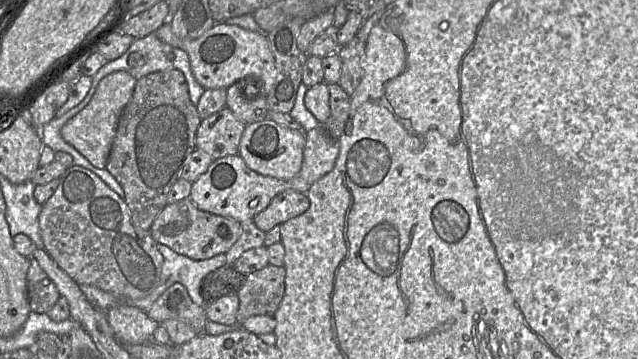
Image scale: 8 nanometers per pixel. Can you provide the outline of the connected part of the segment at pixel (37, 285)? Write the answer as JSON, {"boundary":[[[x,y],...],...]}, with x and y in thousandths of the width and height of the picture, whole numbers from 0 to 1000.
{"boundary":[[[49,721],[41,777],[49,866],[74,875],[94,827],[88,794],[52,721]]]}

